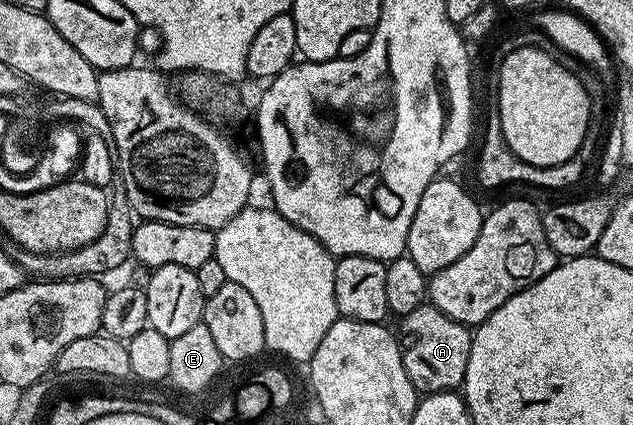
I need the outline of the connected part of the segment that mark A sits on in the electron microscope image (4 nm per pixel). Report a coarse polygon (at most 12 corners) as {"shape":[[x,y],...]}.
{"shape":[[426,301],[400,320],[422,396],[465,382],[473,331]]}

